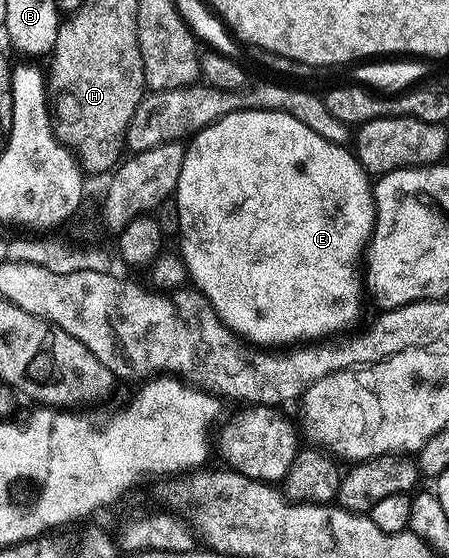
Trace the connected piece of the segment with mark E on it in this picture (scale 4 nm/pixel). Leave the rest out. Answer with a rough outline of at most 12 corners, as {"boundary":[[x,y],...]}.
{"boundary":[[251,107],[187,142],[178,252],[257,347],[347,330],[353,150]]}

